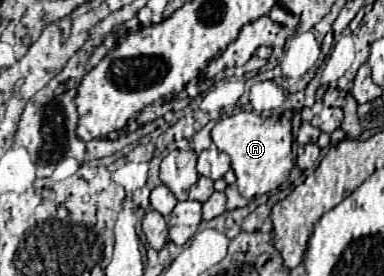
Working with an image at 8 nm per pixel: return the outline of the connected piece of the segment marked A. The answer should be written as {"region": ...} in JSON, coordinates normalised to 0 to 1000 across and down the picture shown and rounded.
{"region":[[[622,402],[602,424],[565,438],[549,467],[549,504],[570,547],[586,547],[602,569],[602,612],[617,641],[617,678],[638,721],[716,692],[732,663],[747,656],[753,620],[768,598],[758,554],[758,424],[680,424],[654,402]]]}

